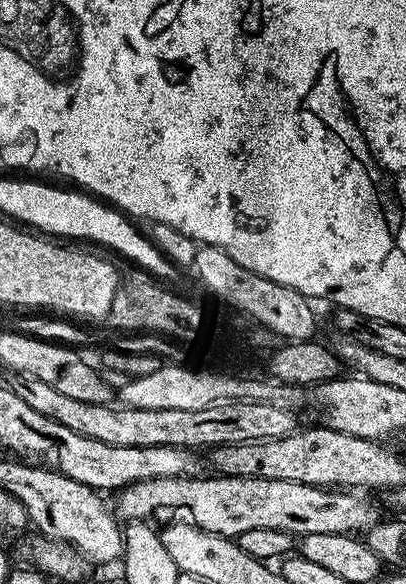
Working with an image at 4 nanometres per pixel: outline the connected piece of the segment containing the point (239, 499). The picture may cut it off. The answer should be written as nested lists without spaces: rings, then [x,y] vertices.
[[[219,475],[215,479],[196,477],[194,479],[150,479],[124,487],[118,492],[116,503],[113,503],[118,518],[123,521],[141,519],[146,521],[155,518],[159,525],[168,523],[188,523],[200,527],[203,531],[224,535],[235,539],[249,529],[281,529],[293,537],[302,537],[309,533],[341,533],[355,535],[366,533],[381,518],[381,512],[371,503],[358,499],[358,494],[347,489],[328,489],[314,487],[297,481],[269,481],[257,477],[229,477]]]

